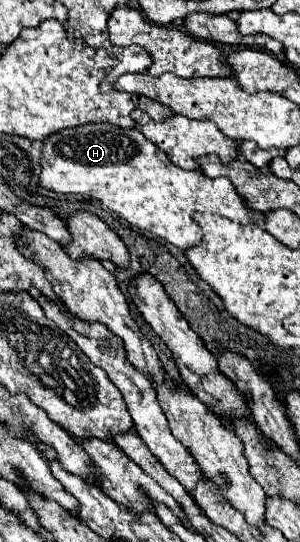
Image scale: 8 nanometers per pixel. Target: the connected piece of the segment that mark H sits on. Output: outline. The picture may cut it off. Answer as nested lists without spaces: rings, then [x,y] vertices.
[[[82,125],[78,129],[64,129],[62,133],[54,133],[54,137],[48,137],[44,143],[40,185],[56,193],[80,193],[98,199],[108,209],[126,219],[130,225],[156,233],[178,249],[190,249],[202,243],[204,229],[194,221],[194,214],[222,216],[237,225],[263,225],[266,219],[264,213],[248,207],[248,203],[242,195],[238,195],[230,179],[210,179],[202,171],[184,171],[170,161],[168,153],[164,153],[158,145],[138,133],[138,129],[122,129],[116,125]]]

